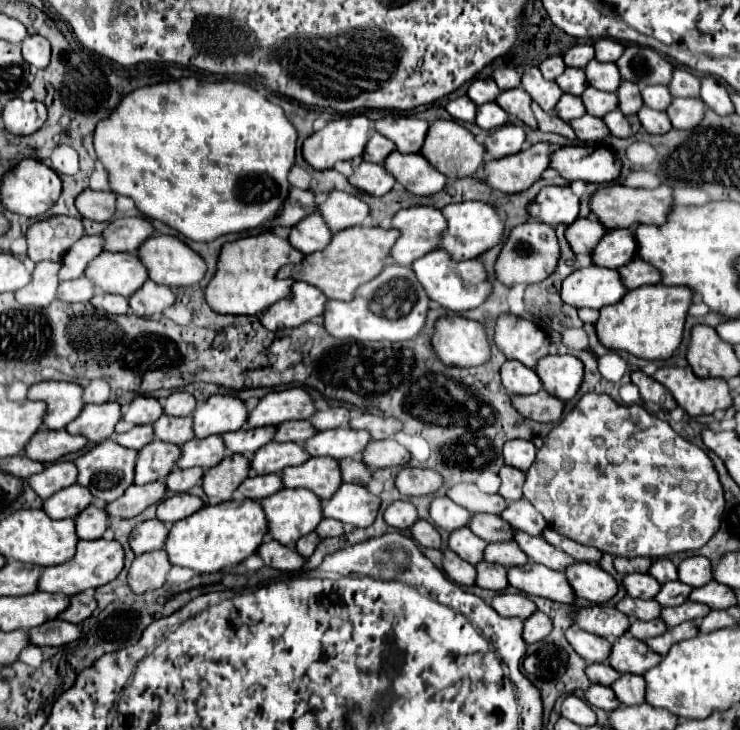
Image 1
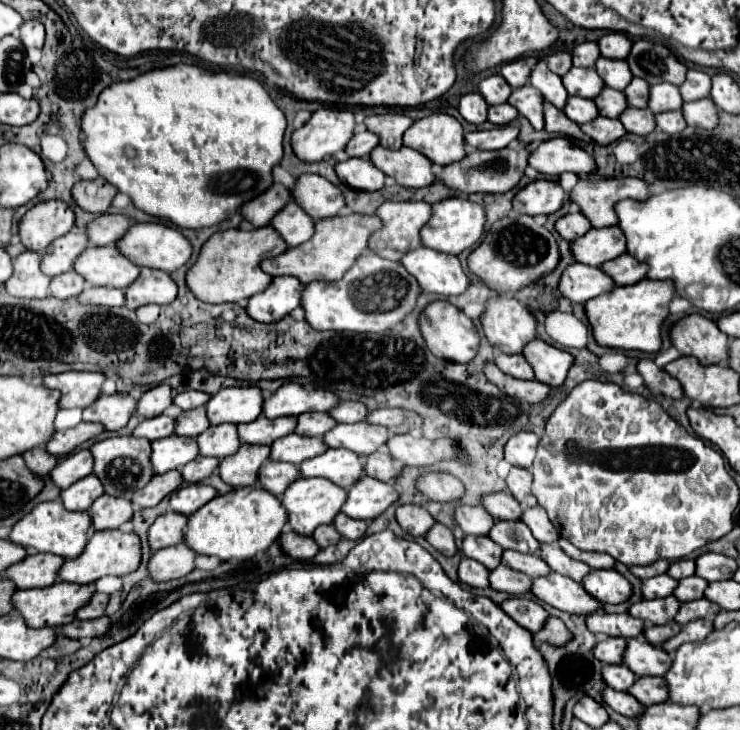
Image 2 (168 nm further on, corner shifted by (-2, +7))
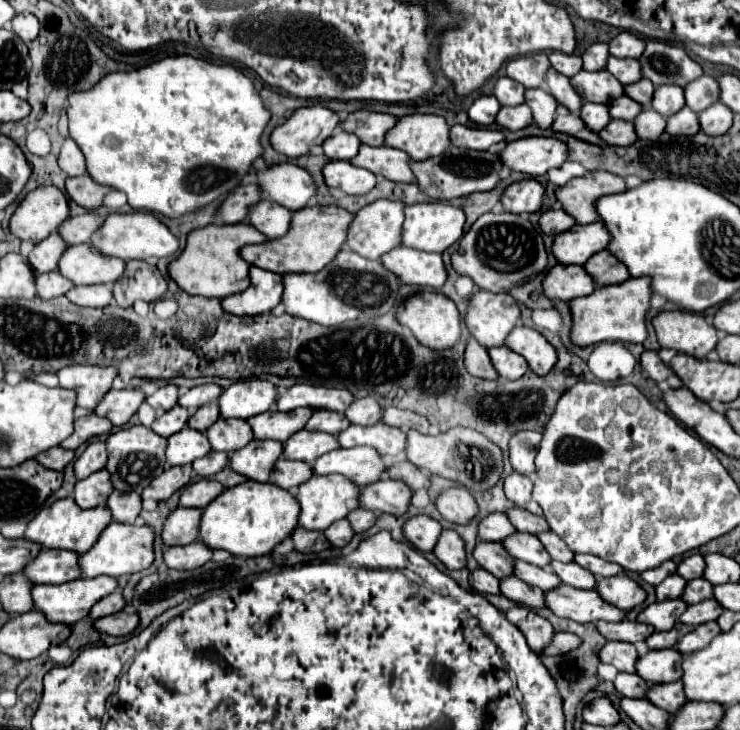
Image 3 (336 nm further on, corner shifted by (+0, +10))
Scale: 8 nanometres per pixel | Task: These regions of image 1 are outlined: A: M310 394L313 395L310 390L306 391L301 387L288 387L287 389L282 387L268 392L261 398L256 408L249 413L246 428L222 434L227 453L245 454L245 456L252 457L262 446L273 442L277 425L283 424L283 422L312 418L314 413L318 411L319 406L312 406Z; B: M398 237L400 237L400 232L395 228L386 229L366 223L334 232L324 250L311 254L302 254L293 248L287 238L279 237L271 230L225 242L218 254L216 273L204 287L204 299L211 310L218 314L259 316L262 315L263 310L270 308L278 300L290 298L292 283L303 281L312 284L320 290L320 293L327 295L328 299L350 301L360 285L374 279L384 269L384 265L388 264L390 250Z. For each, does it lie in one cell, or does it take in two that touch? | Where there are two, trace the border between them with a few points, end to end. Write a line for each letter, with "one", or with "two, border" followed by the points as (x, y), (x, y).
A: two, border (276, 426), (269, 424), (259, 428), (246, 427)
B: two, border (305, 254), (297, 263), (285, 264), (276, 273), (278, 278), (295, 280)

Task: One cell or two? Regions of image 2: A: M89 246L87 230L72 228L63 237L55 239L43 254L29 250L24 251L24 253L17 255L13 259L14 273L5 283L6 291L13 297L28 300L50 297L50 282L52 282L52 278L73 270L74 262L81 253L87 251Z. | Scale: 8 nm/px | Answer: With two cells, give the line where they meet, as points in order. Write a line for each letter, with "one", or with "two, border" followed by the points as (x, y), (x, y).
A: two, border (43, 254), (39, 267), (51, 278)

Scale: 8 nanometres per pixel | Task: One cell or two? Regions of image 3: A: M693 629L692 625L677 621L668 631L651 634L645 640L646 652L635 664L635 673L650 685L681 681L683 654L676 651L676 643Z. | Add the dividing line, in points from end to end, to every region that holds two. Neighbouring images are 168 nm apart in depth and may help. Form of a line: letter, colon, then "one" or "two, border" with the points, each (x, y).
A: two, border (675, 647), (661, 649), (647, 650)

